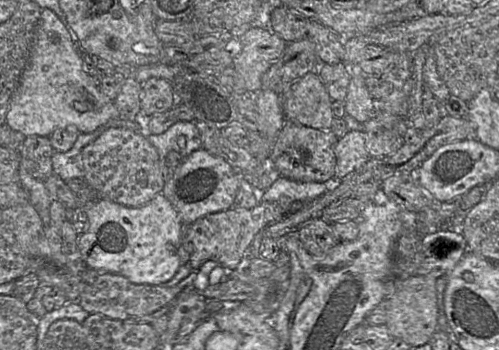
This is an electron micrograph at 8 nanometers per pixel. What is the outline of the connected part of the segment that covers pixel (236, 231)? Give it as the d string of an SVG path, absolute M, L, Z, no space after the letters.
M260 201L252 209L230 208L199 218L190 225L185 236L185 242L191 242L194 246L189 260L192 271L198 271L209 260L216 261L225 271L236 270L255 235L285 215L279 204Z

